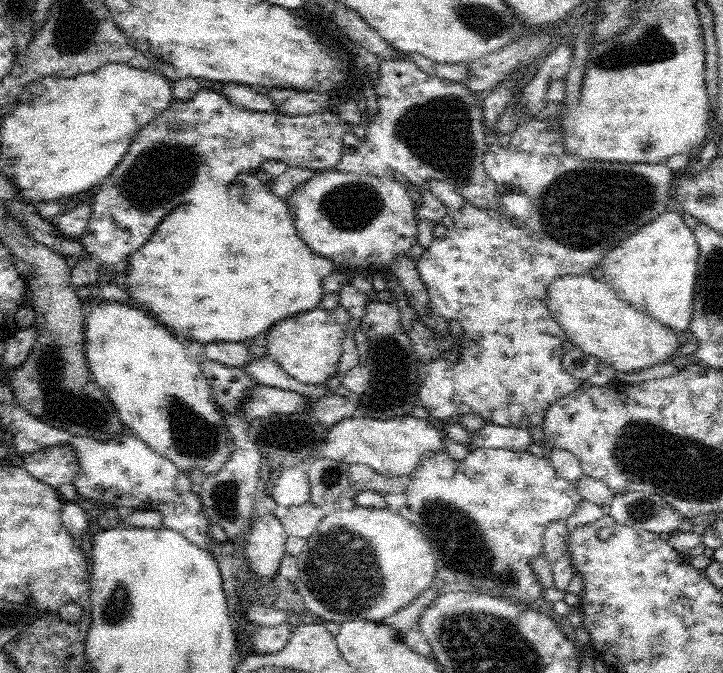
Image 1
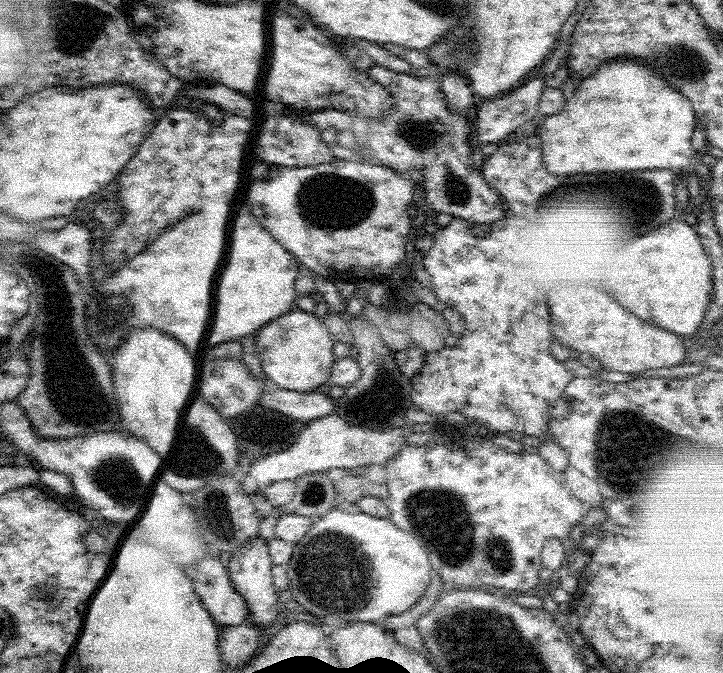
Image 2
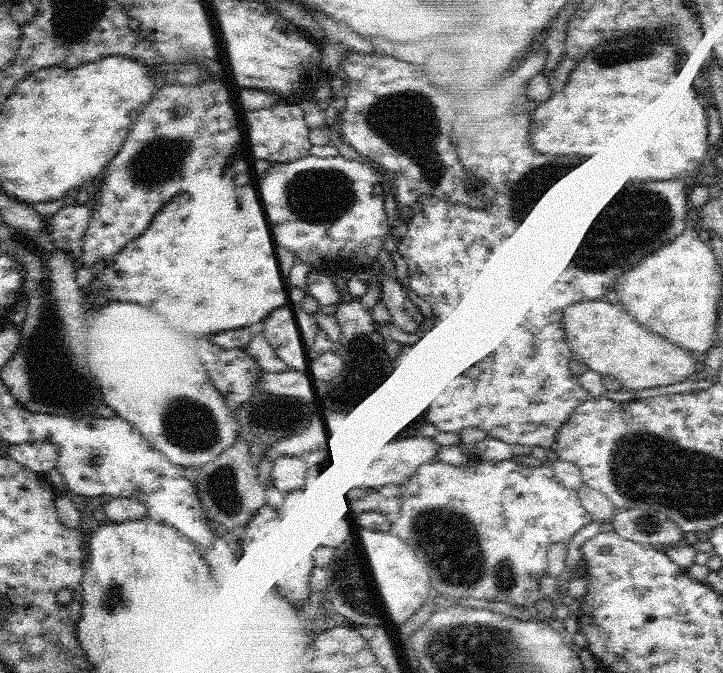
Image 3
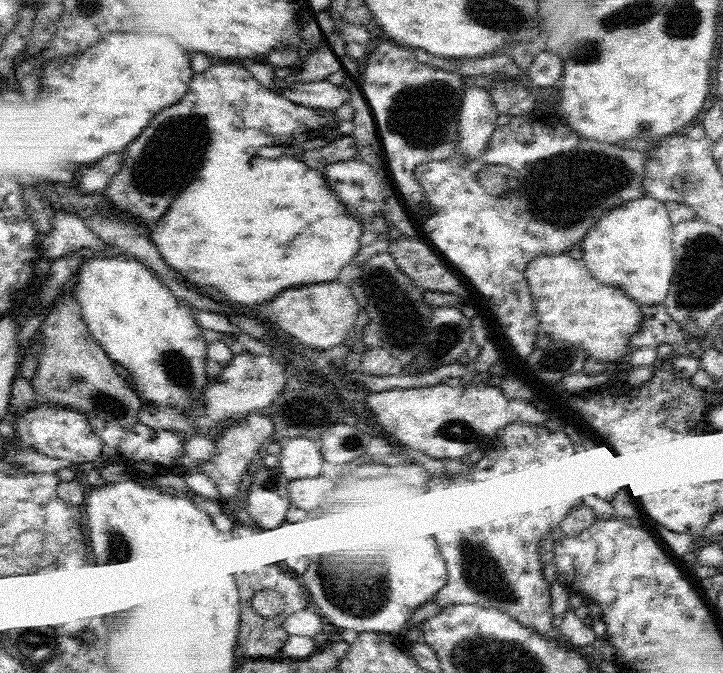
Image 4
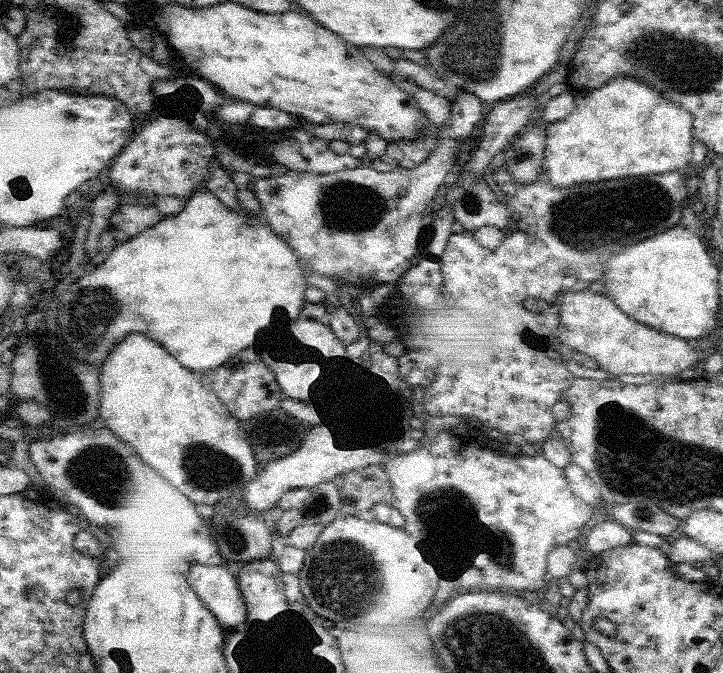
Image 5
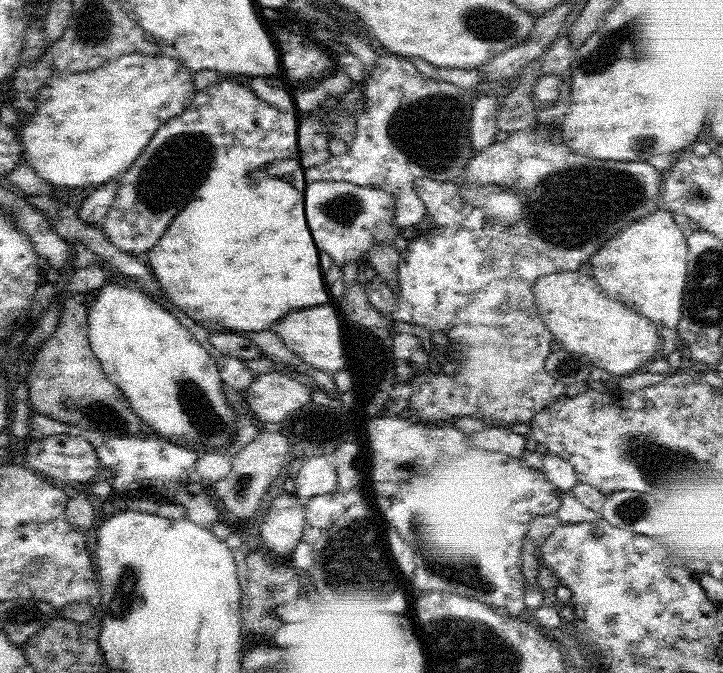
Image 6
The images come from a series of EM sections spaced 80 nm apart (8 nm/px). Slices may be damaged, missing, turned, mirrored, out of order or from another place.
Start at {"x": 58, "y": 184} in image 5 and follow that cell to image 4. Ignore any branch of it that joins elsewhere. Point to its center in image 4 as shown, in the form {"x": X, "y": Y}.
{"x": 91, "y": 105}

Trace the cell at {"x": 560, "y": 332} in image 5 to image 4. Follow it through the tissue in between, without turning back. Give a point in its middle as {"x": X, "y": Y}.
{"x": 574, "y": 308}

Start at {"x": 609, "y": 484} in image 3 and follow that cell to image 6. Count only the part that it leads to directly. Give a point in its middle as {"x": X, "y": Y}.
{"x": 677, "y": 443}

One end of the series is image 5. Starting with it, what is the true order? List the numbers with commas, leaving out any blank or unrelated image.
5, 2, 3, 1, 6, 4

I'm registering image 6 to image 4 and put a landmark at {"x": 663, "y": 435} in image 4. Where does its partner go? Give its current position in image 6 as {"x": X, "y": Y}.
{"x": 672, "y": 449}

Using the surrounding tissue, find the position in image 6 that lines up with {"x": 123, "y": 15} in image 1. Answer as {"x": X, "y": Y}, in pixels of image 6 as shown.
{"x": 141, "y": 10}

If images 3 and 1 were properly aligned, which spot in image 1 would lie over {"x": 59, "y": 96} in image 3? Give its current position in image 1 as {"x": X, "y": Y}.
{"x": 58, "y": 107}

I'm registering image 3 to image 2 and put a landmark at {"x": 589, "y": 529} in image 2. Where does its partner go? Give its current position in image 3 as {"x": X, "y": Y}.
{"x": 597, "y": 542}

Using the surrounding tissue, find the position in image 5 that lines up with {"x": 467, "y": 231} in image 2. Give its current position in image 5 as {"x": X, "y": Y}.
{"x": 477, "y": 234}

